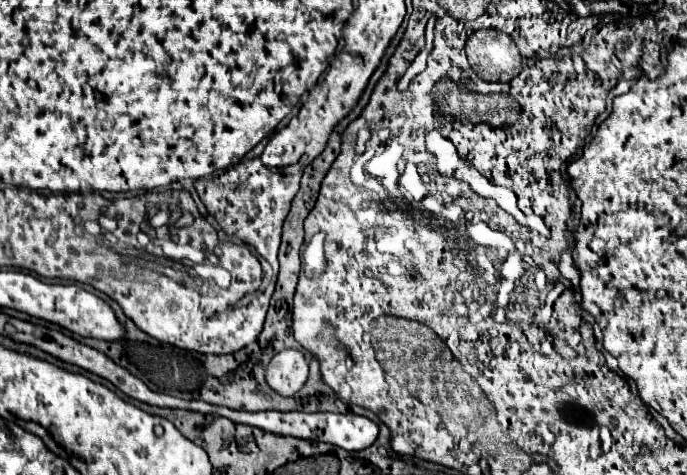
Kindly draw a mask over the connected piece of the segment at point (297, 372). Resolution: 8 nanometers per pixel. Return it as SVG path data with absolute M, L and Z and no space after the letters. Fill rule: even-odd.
M284 349L278 355L274 355L265 374L268 385L282 397L294 397L306 383L306 377L308 377L308 361L304 359L304 354L296 349Z

